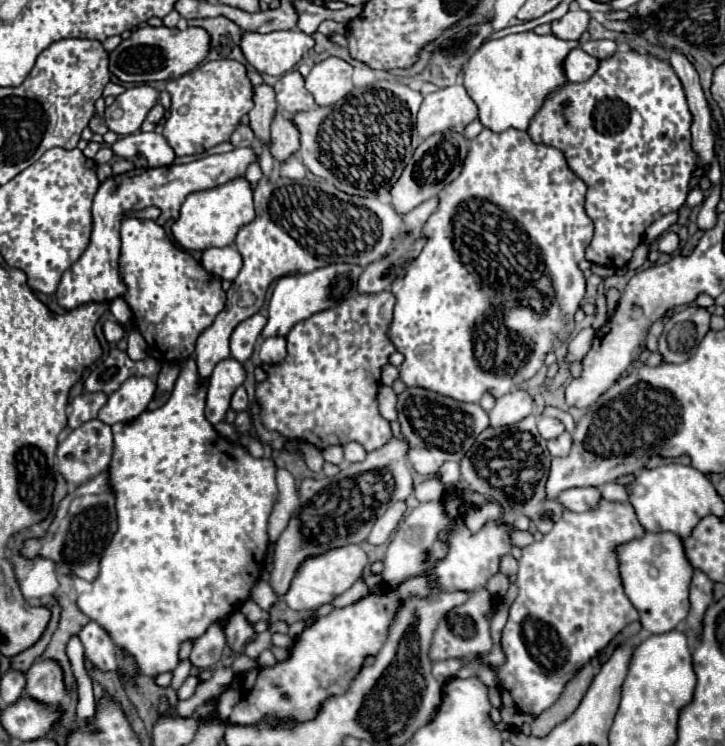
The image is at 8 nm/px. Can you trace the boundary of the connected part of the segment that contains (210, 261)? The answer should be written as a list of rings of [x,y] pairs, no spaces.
[[[231,245],[227,247],[209,247],[201,255],[201,265],[209,275],[215,275],[223,281],[233,281],[241,271],[241,255]]]

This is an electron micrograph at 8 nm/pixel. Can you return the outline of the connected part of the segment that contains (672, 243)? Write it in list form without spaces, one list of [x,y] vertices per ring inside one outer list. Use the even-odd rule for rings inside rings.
[[[667,231],[667,233],[663,233],[661,237],[659,237],[659,251],[661,253],[673,253],[677,247],[679,247],[679,237],[677,237],[677,233],[673,233],[673,231]]]

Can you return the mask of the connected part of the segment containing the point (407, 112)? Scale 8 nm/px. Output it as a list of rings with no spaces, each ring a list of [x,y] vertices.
[[[377,81],[369,87],[355,87],[335,105],[297,113],[293,121],[301,131],[303,165],[343,193],[389,199],[391,187],[419,145],[419,139],[413,135],[413,125],[421,101],[421,93],[405,83]]]

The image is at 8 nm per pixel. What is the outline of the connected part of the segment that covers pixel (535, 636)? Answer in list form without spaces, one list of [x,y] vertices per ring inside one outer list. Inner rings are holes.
[[[601,499],[597,509],[589,509],[585,513],[563,511],[563,517],[547,535],[543,535],[539,543],[523,547],[517,573],[519,593],[509,607],[509,617],[501,631],[505,663],[495,667],[503,701],[501,719],[507,729],[519,729],[523,721],[533,719],[549,709],[559,699],[565,683],[585,663],[589,663],[589,659],[595,657],[625,625],[639,619],[637,609],[623,593],[613,549],[615,545],[623,545],[623,541],[643,537],[643,533],[645,529],[639,525],[639,519],[629,503]]]

